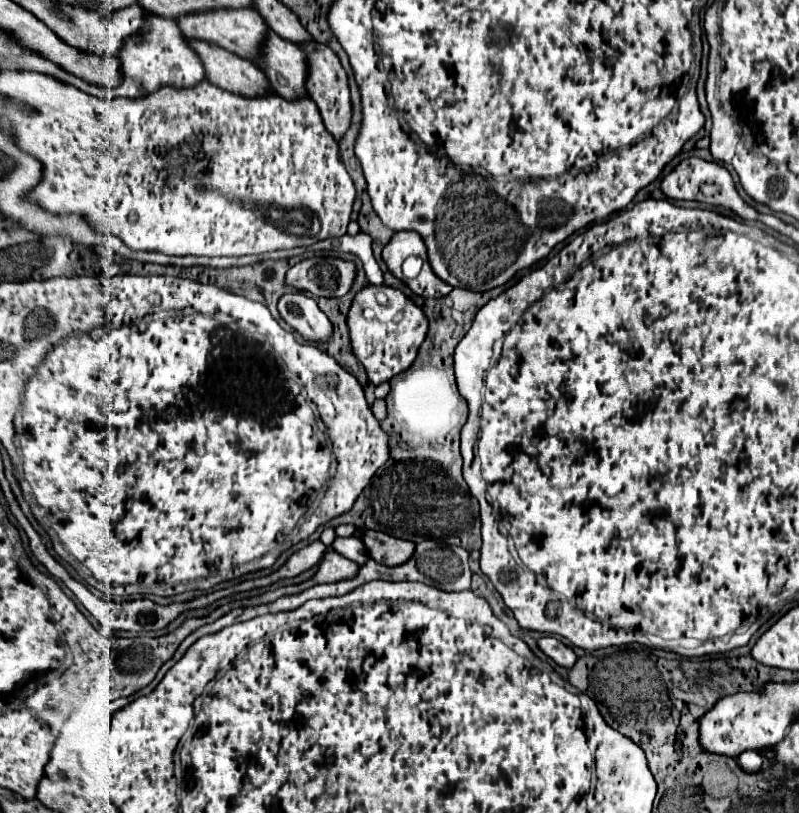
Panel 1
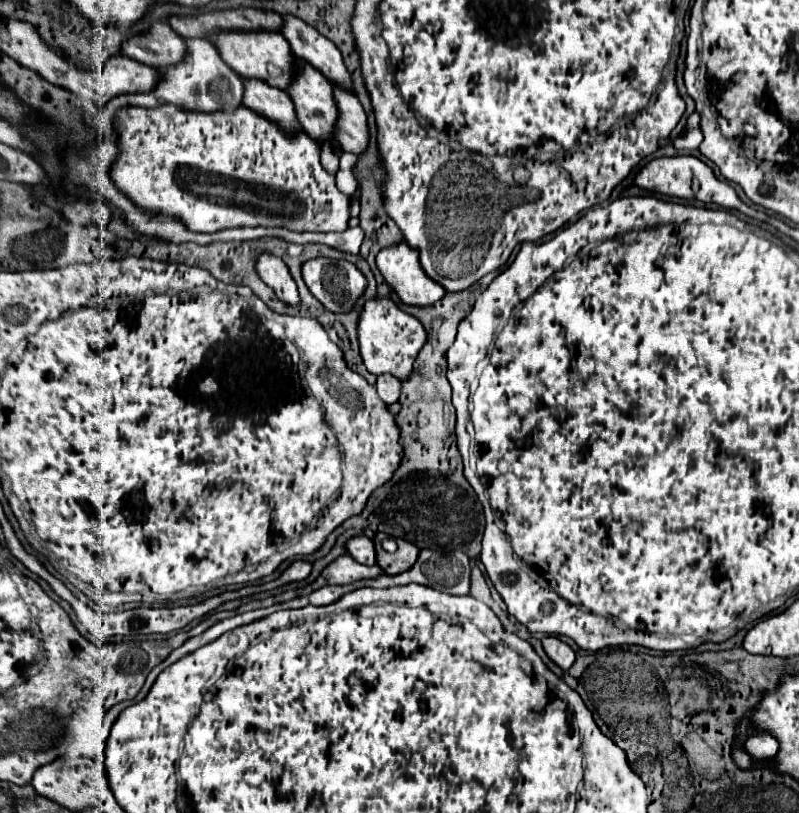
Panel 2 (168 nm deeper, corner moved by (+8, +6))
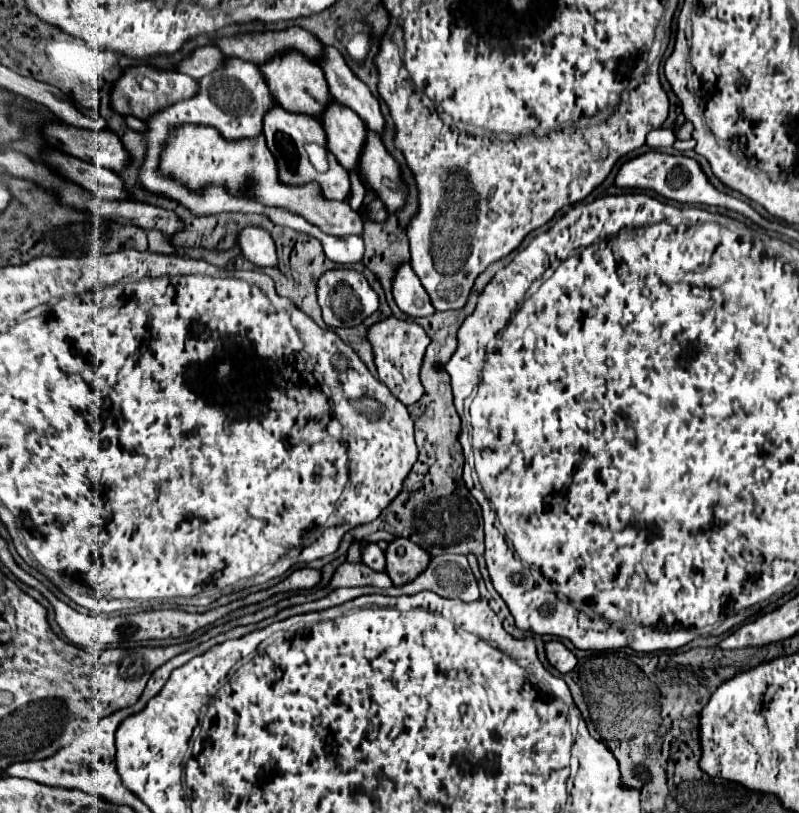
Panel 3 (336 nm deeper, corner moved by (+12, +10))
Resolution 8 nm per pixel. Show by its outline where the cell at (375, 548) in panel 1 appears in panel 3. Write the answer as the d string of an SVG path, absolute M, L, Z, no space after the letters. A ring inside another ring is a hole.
M395 537L389 547L385 549L385 571L391 577L393 585L403 585L417 575L417 571L423 571L429 563L431 555L423 551L419 545L411 543L409 539Z

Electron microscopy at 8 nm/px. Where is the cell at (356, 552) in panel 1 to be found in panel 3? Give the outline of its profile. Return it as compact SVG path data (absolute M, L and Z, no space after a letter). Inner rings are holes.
M369 543L361 549L361 561L371 567L373 571L383 571L385 569L385 553L379 549L377 543Z

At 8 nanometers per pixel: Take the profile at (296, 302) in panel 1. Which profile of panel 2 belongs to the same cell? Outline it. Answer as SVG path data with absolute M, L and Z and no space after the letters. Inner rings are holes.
M263 253L257 263L255 269L259 273L259 277L275 289L275 295L285 301L285 303L299 303L299 293L297 293L297 285L289 273L289 267L275 255L271 253Z

